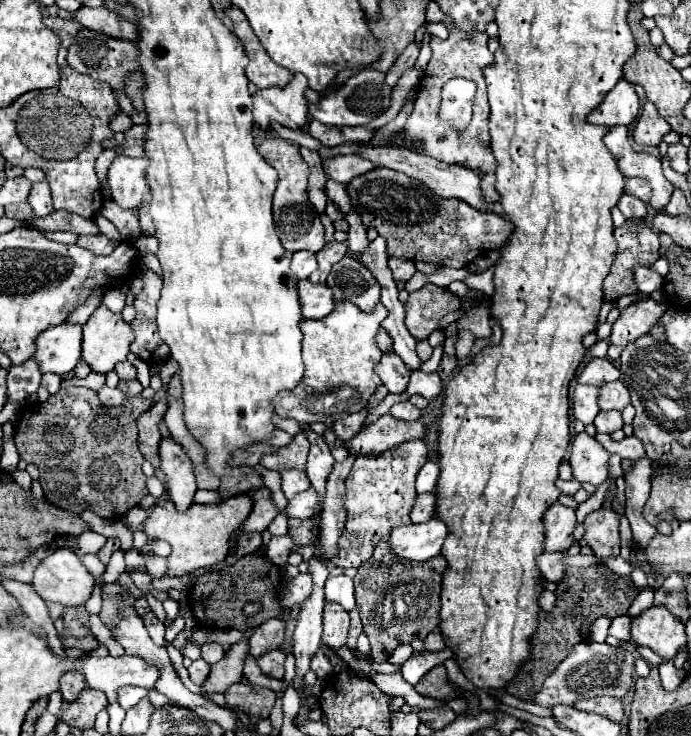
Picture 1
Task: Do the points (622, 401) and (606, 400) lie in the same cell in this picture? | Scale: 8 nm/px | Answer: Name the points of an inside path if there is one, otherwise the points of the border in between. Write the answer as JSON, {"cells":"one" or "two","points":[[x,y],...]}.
{"cells":"one","points":[[613,402]]}

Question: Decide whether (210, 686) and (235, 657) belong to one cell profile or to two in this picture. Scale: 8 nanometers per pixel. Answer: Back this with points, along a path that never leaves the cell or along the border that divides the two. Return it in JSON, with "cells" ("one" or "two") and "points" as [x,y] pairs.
{"cells":"one","points":[[230,678]]}

